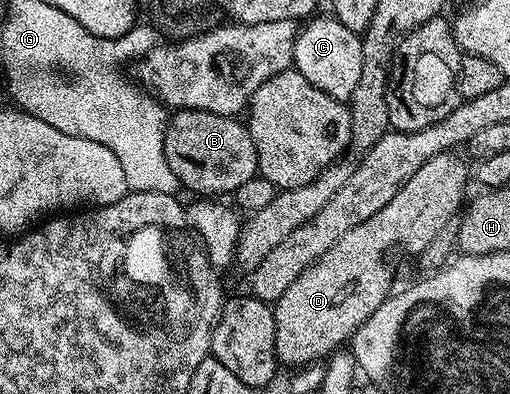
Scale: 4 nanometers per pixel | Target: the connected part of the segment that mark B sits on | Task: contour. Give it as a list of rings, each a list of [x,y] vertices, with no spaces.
[[[180,108],[170,113],[165,130],[165,162],[169,162],[169,170],[177,174],[180,185],[191,192],[199,192],[203,198],[219,198],[222,192],[233,194],[237,186],[249,182],[259,171],[257,162],[257,146],[251,137],[250,127],[242,124],[242,119],[234,116],[222,116],[196,108]]]

